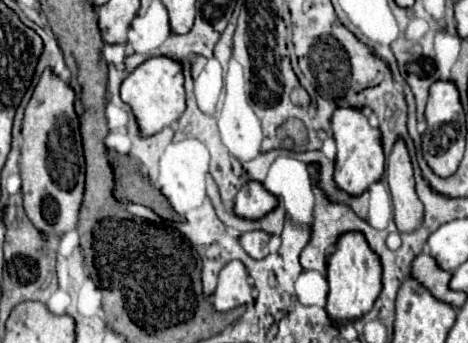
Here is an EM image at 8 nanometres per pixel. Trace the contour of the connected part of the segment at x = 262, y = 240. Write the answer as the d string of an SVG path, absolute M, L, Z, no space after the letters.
M252 230L252 232L244 232L240 236L242 240L242 246L244 250L252 256L252 258L264 258L270 250L268 250L268 244L270 244L270 234L264 232L264 230Z

